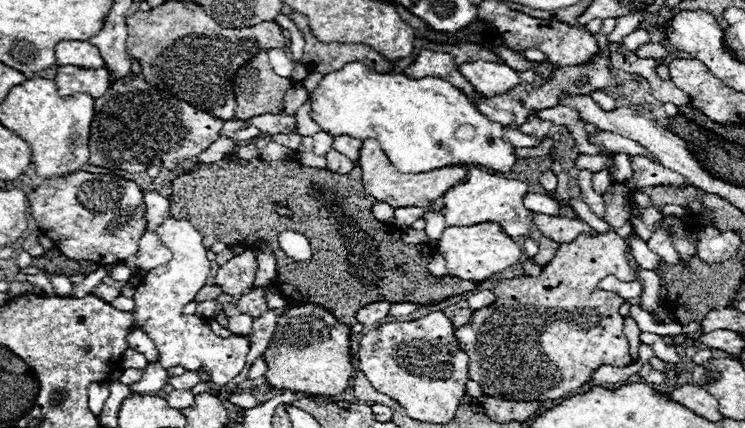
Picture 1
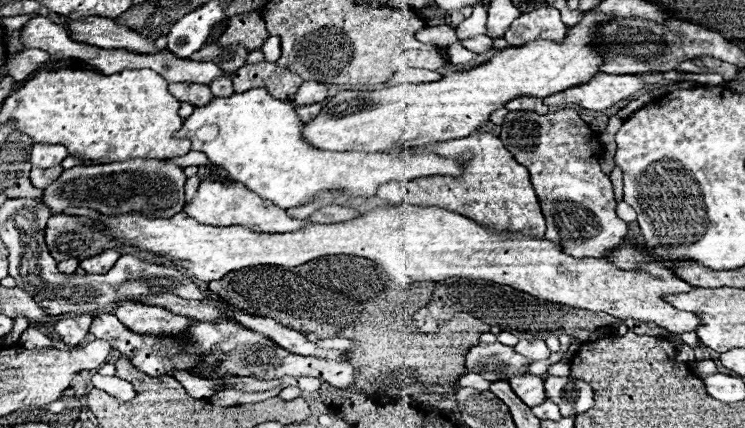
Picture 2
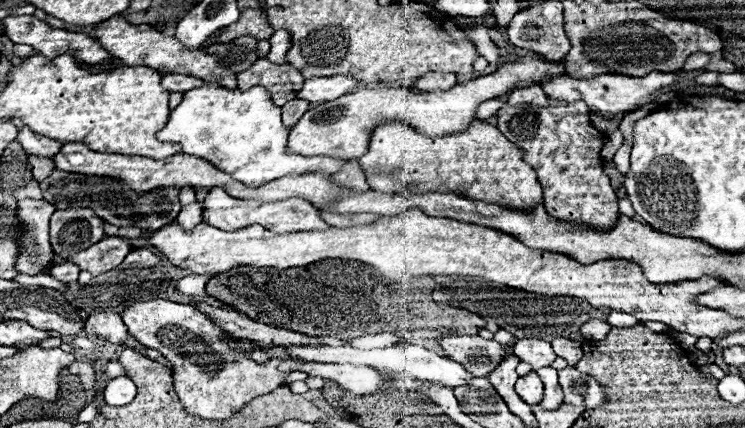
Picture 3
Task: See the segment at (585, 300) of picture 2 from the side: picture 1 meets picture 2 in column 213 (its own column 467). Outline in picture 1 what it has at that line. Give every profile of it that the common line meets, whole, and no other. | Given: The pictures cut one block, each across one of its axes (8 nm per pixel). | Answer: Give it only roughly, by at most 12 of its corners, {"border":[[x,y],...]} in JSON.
{"border":[[500,224],[450,226],[438,254],[450,276],[480,282],[516,264]]}

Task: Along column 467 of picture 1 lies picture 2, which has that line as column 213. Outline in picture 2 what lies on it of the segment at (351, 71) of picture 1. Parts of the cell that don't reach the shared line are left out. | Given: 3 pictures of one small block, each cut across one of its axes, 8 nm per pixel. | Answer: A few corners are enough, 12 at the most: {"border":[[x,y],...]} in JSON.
{"border":[[264,88],[182,122],[214,166],[280,208],[322,190],[458,176],[438,154],[328,152]]}

